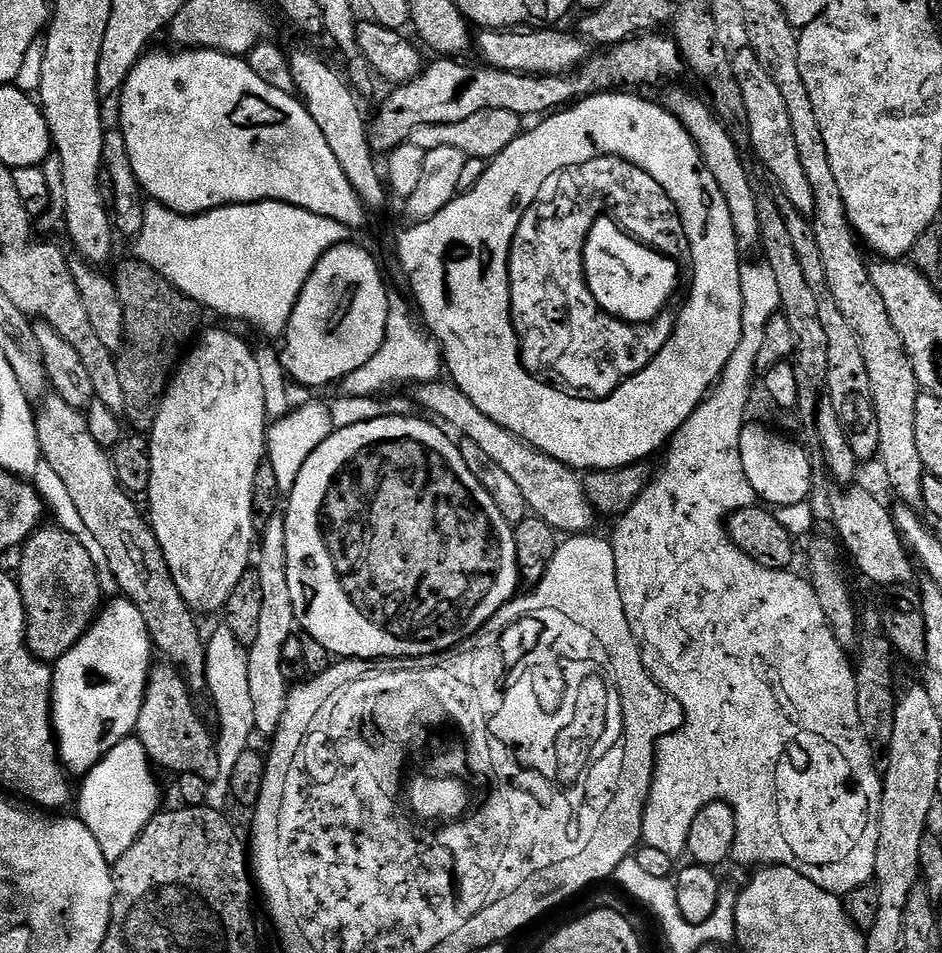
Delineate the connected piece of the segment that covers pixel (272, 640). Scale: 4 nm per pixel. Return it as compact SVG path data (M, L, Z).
M278 514L270 518L270 522L262 529L261 538L258 540L258 560L260 556L260 580L258 586L262 590L262 618L258 618L258 638L254 638L251 648L247 649L249 682L251 691L251 701L254 702L254 726L255 731L265 738L276 735L278 726L282 722L282 714L286 710L288 701L289 681L284 681L284 647L289 638L294 634L297 627L296 615L294 614L294 602L290 602L290 586L286 582L286 526L283 515Z

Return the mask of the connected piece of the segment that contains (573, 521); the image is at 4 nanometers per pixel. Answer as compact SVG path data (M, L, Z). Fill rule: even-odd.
M431 380L428 384L415 385L414 392L419 407L421 404L426 411L433 412L428 414L447 425L453 433L461 432L459 435L463 439L482 446L482 451L492 461L498 462L498 467L522 489L531 515L542 518L542 522L549 524L558 534L588 534L595 529L592 527L598 521L598 513L588 501L584 481L577 469L539 452L512 431L498 426L494 418L486 418L486 414L482 414L482 410L478 410L478 406L474 406L474 402L470 402L470 398L466 398L466 394L451 382Z

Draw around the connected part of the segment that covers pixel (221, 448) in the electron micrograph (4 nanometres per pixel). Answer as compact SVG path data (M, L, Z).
M220 328L214 329L213 332L206 332L195 341L191 351L179 361L172 379L168 381L168 388L164 392L158 410L158 418L150 433L148 457L152 467L152 477L146 493L146 499L148 499L146 516L152 525L152 533L156 535L158 546L166 558L166 566L170 566L174 586L178 586L188 607L197 614L203 614L203 612L219 613L223 609L224 603L230 598L232 591L241 587L243 580L240 579L243 578L244 571L248 568L248 559L251 556L253 559L252 491L254 490L254 474L258 474L258 466L265 463L266 460L266 421L269 419L266 414L266 402L262 402L262 378L258 375L258 362L253 347L249 347L240 337L234 336L230 332L223 332Z

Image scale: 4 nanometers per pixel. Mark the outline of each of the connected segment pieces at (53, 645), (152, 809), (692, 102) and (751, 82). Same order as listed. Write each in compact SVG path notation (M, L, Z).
M59 526L51 527L37 528L31 538L24 541L19 553L18 575L26 621L24 639L29 652L45 662L62 659L92 627L92 621L102 608L97 561L78 538Z
M135 735L126 737L110 754L106 754L83 777L78 788L78 818L94 834L108 863L120 861L122 854L134 846L142 830L161 811L160 784L148 773L150 761L143 744Z
M672 88L662 97L664 107L670 114L674 114L674 118L678 118L678 122L682 122L694 146L698 146L710 174L714 174L714 182L718 182L718 190L722 190L722 198L726 198L726 206L730 209L730 222L734 222L734 234L741 249L759 249L762 241L758 228L757 189L752 188L748 168L740 157L743 156L742 150L732 141L730 129L721 122L720 117L712 111L711 107L703 99L701 100L684 88Z
M747 46L741 48L740 53L735 53L732 56L732 69L738 78L738 86L742 86L742 99L746 102L747 129L752 139L751 151L756 151L757 158L768 167L769 174L776 179L775 187L784 192L786 198L790 198L790 202L794 202L794 206L800 213L811 217L812 211L814 211L814 190L810 186L810 178L806 178L802 158L798 158L798 145L794 142L794 130L790 126L790 114L786 111L786 101L782 99L778 86L774 86L774 78L770 78L770 74L766 74L762 62L758 62L758 58L753 54L751 48Z

